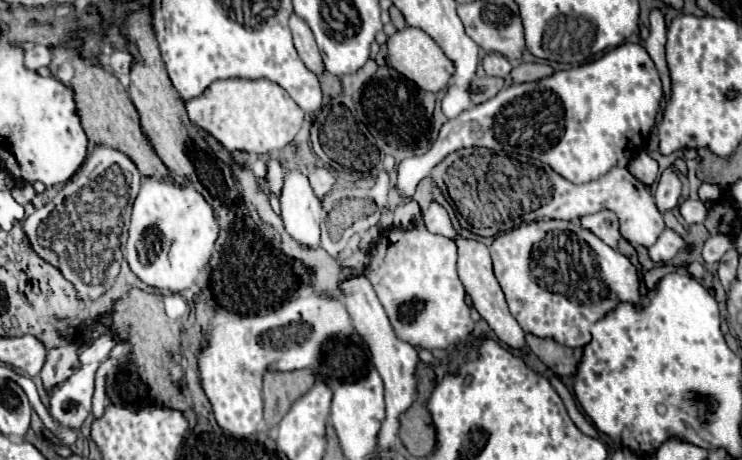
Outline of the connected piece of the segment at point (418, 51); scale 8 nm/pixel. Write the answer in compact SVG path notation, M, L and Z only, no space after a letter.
M407 26L407 28L399 30L395 36L391 36L387 40L387 48L389 48L387 64L391 68L395 68L399 74L403 74L405 78L413 80L419 88L423 88L427 92L443 90L449 84L449 80L451 80L451 76L455 72L453 62L443 54L443 50L435 44L435 40L429 34L425 34L423 30L419 30L419 28Z

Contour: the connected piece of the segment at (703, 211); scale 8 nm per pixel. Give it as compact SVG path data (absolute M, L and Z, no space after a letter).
M687 198L681 206L679 212L683 216L683 220L687 224L695 224L695 222L703 222L707 218L707 206L701 200L691 200Z

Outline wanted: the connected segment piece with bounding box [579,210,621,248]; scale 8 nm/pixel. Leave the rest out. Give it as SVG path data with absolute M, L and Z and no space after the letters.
M601 210L601 212L595 212L595 214L583 216L583 218L579 218L579 224L583 228L591 230L597 238L601 238L611 248L615 248L617 240L621 238L617 216L611 210Z

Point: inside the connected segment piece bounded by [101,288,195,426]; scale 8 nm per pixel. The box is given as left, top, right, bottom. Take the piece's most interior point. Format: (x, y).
(139, 319)

